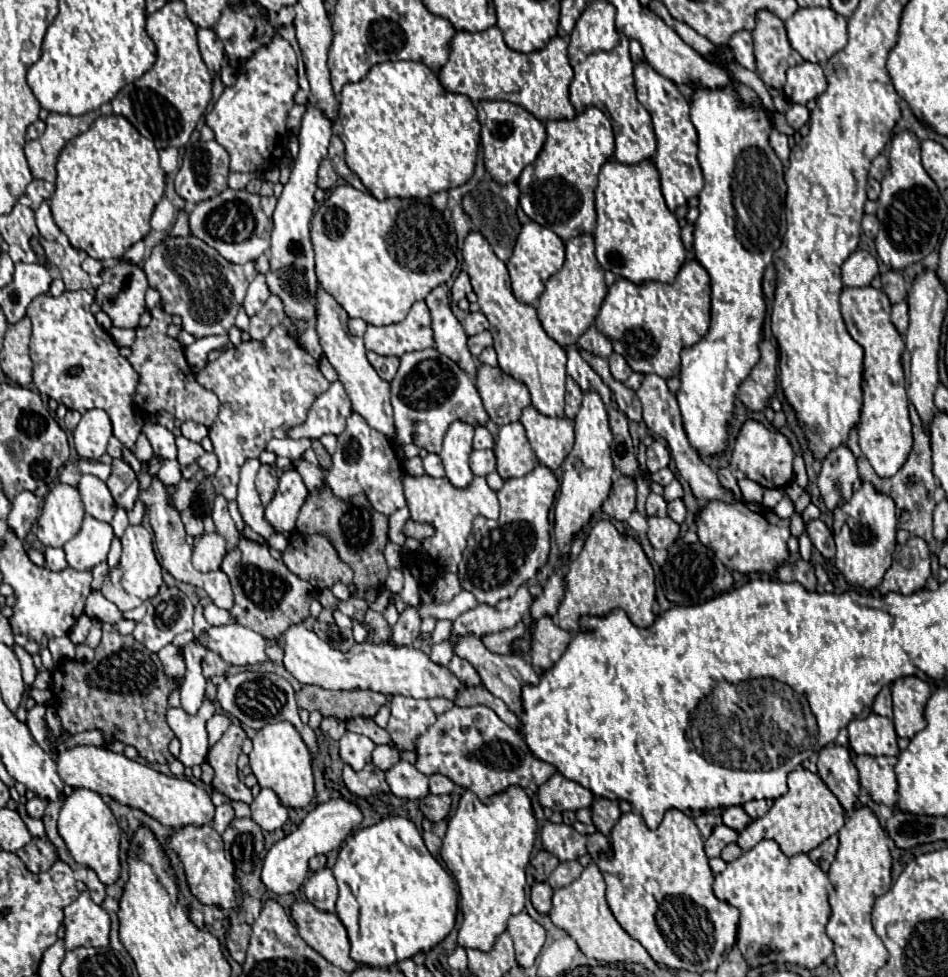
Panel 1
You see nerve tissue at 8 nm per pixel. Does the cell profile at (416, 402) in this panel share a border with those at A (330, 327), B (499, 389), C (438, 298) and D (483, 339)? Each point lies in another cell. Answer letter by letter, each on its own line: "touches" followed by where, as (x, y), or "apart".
A: touches (392, 411)
B: touches (480, 398)
C: touches (453, 361)
D: apart

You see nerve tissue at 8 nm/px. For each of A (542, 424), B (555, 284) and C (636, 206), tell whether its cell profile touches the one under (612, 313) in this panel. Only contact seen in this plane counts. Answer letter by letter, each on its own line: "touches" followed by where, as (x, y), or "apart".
A: apart
B: touches (600, 306)
C: touches (655, 281)

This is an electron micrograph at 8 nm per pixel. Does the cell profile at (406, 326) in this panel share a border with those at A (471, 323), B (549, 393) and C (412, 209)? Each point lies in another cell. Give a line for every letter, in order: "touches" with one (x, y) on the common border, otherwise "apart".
A: apart
B: apart
C: touches (397, 321)

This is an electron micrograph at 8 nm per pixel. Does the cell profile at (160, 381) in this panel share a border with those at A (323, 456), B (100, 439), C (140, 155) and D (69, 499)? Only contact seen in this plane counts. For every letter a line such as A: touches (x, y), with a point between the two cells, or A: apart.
A: apart
B: apart
C: apart
D: apart

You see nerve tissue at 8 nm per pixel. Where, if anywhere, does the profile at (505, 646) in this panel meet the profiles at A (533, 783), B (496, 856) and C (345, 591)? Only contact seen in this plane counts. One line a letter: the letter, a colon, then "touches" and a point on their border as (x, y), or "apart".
A: apart
B: apart
C: apart

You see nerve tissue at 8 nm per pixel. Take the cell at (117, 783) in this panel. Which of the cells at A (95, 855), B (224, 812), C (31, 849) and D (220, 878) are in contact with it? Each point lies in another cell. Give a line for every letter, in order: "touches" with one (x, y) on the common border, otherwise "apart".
A: touches (92, 791)
B: touches (213, 816)
C: apart
D: touches (193, 826)

